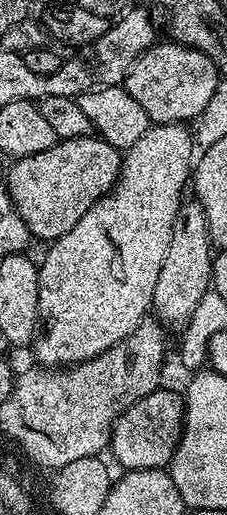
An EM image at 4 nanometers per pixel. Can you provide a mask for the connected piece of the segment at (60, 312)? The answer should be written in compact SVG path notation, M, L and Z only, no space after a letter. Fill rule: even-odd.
M152 124L150 129L141 135L141 139L129 150L122 154L119 166L119 179L111 191L104 195L97 204L89 207L81 219L77 219L77 224L73 226L73 231L65 231L57 240L50 242L47 254L39 265L39 324L41 335L36 336L33 342L35 357L40 366L43 367L70 367L79 365L83 361L93 359L101 355L106 349L112 349L121 339L125 339L133 330L138 329L143 324L145 318L152 312L153 287L157 287L157 275L161 275L161 263L165 263L165 251L169 251L169 239L173 239L173 223L177 219L177 211L184 200L183 188L188 188L189 178L193 173L193 133L186 124L178 125L156 125Z

